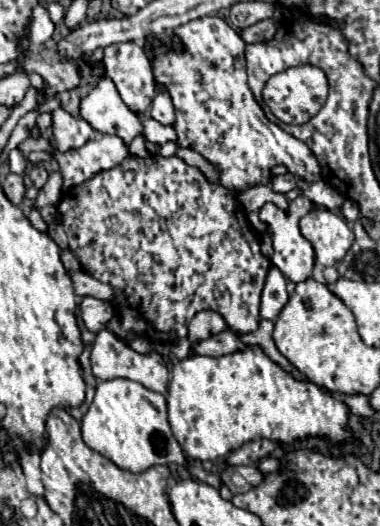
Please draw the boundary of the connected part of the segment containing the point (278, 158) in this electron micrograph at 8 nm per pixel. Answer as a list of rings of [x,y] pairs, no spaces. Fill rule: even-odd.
[[[202,17],[184,23],[164,35],[150,35],[144,41],[152,51],[154,77],[172,97],[176,109],[176,131],[182,147],[190,147],[220,169],[218,183],[232,195],[254,185],[270,185],[276,165],[288,167],[290,173],[320,181],[320,167],[312,151],[294,135],[268,121],[246,83],[244,39],[220,17]],[[180,39],[182,47],[174,49],[172,41]]]

